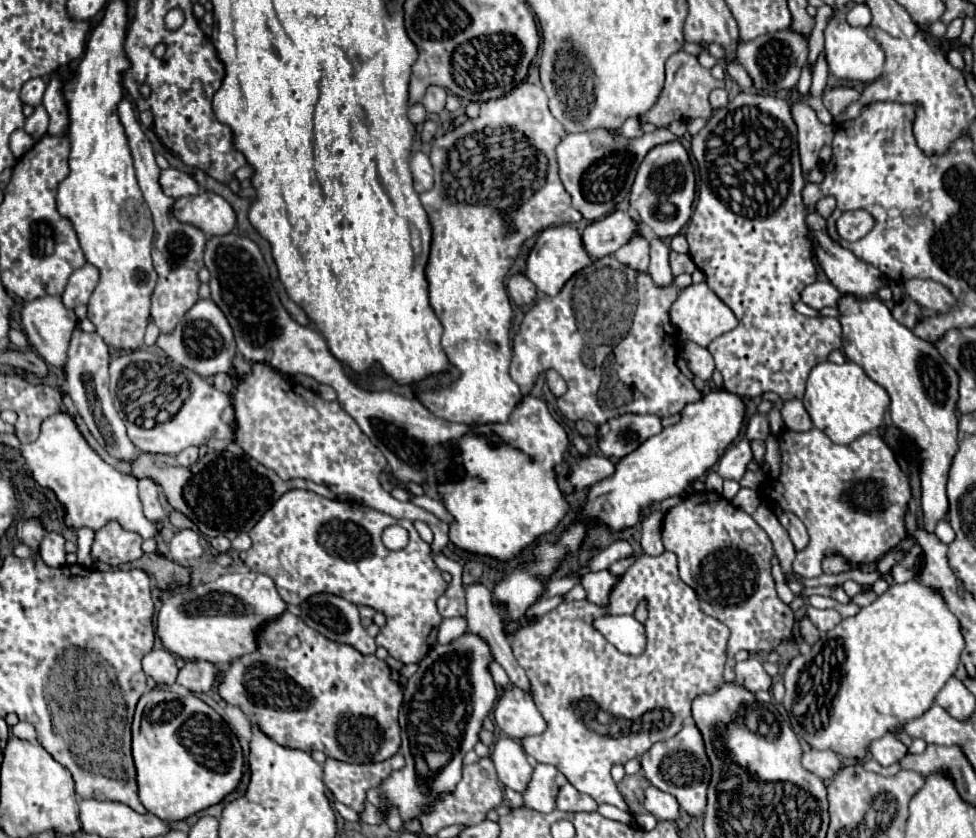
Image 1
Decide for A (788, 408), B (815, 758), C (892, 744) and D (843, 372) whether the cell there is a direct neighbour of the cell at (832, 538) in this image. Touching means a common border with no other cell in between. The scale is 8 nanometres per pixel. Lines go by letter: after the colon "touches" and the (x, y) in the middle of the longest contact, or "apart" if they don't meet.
A: touches (799, 431)
B: apart
C: apart
D: touches (842, 444)

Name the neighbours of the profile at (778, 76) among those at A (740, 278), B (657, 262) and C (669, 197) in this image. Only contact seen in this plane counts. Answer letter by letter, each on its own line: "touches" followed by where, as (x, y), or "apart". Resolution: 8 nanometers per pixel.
A: touches (767, 94)
B: apart
C: apart

